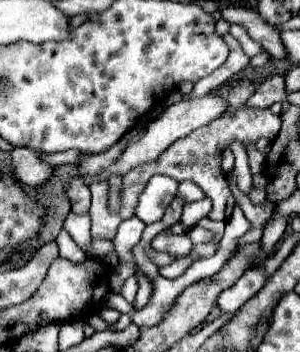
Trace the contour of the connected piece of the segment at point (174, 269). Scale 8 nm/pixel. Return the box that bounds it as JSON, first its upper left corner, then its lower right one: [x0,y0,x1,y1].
[159,256,195,278]

